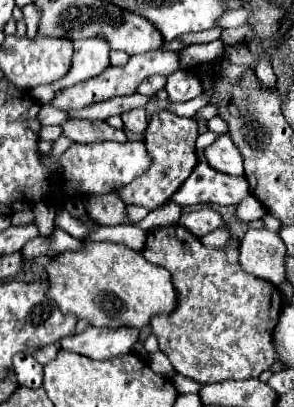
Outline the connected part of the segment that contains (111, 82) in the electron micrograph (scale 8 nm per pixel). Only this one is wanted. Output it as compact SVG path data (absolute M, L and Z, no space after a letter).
M157 49L157 51L149 51L145 55L133 55L125 67L107 67L101 75L97 75L97 79L87 79L85 83L77 83L73 87L59 89L51 101L51 107L61 109L61 111L71 111L71 109L81 109L81 107L101 103L101 101L107 101L113 97L133 95L143 79L157 75L157 73L171 75L175 71L177 71L177 53L173 53L173 51Z

